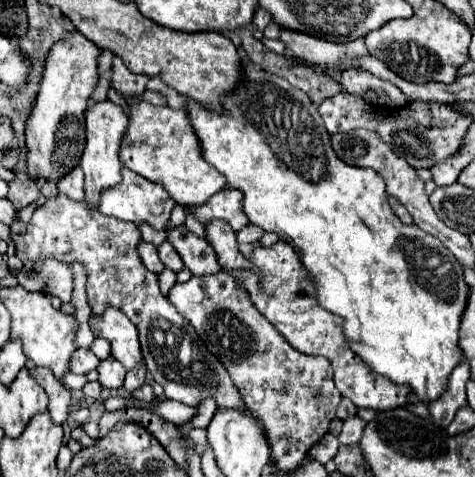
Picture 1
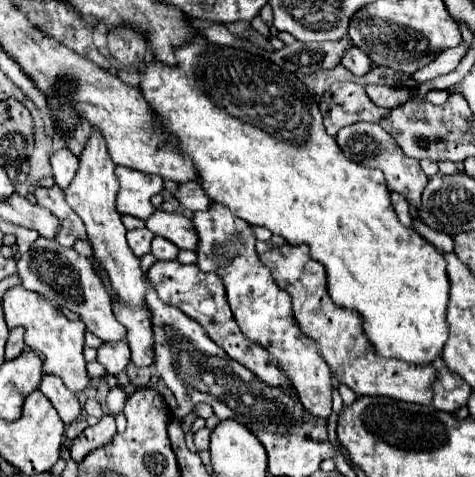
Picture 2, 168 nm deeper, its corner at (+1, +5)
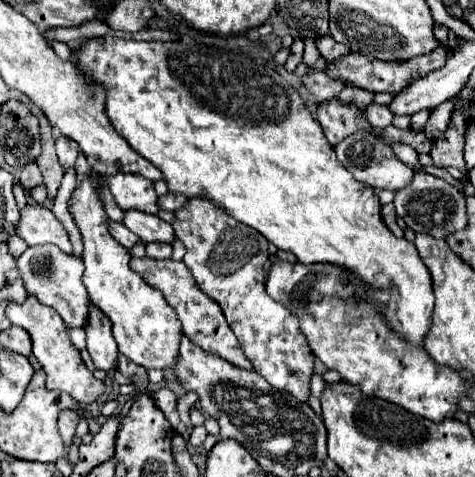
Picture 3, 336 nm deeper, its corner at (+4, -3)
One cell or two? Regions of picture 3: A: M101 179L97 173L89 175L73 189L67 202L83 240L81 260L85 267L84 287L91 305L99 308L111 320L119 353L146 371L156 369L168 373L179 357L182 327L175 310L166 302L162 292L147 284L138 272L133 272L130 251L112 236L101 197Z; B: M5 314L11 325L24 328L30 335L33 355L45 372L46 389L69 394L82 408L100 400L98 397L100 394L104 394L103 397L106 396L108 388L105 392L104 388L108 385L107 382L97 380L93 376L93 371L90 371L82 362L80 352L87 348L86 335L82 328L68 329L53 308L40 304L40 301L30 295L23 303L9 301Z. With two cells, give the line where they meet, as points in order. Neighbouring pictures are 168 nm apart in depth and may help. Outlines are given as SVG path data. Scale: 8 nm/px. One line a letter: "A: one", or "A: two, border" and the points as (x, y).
A: one
B: two, border (69, 329), (68, 338), (80, 351)

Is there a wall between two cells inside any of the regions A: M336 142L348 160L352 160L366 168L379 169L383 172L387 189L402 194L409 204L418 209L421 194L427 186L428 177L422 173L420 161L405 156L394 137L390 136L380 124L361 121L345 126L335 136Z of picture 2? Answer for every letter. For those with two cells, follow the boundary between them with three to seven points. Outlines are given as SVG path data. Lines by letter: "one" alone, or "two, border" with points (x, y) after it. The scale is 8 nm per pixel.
A: one

